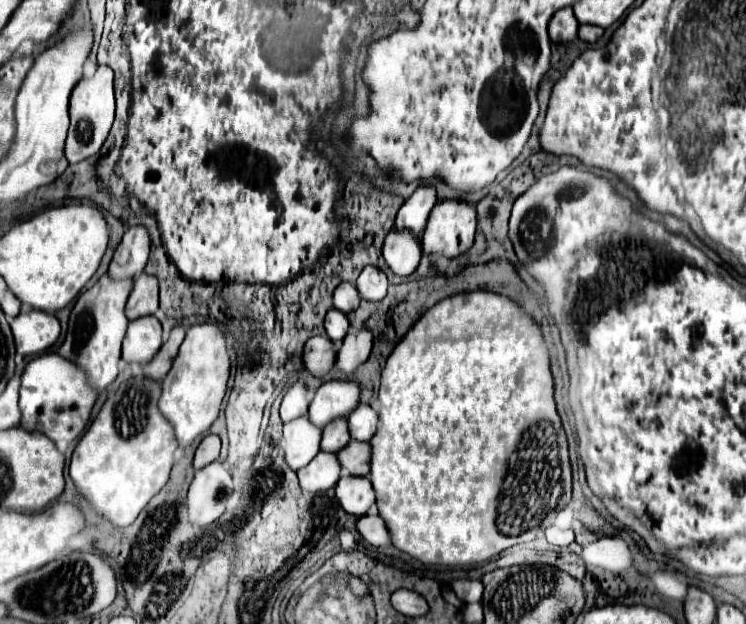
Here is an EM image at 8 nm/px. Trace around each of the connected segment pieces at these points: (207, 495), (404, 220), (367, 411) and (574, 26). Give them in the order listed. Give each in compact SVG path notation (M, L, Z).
M212 462L198 470L186 498L190 524L202 528L216 522L224 514L230 494L232 476L220 462Z
M420 186L400 208L394 228L408 230L414 236L420 236L426 228L428 216L436 206L436 190L430 186Z
M358 404L358 408L348 416L348 430L352 440L368 442L376 434L378 414L366 404Z
M562 8L560 12L556 12L556 16L552 16L552 20L548 24L550 40L554 44L572 42L578 38L578 28L580 28L580 24L578 24L572 8Z

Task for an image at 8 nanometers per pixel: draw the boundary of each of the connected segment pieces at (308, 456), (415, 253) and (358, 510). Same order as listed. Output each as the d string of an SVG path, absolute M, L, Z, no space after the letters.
M308 416L284 424L284 458L292 470L304 468L320 450L320 434Z
M390 232L384 240L382 248L384 260L388 268L400 276L410 276L420 262L420 240L412 240L412 236L404 236L404 232Z
M342 476L336 484L336 500L344 512L352 516L364 516L374 504L374 490L368 478Z

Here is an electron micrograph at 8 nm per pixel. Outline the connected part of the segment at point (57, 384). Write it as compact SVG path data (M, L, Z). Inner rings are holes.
M54 352L40 354L26 364L22 374L20 428L28 432L44 432L56 444L58 442L70 444L86 428L94 400L96 400L96 392L88 390L88 384L84 384L84 372L80 372L80 368L68 364L68 360L64 360Z

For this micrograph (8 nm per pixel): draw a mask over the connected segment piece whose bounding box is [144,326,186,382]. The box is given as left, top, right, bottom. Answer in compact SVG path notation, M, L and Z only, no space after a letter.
M176 326L172 332L170 332L170 338L166 344L162 344L162 348L158 350L158 354L152 358L152 362L148 362L144 366L144 376L154 380L154 382L162 382L162 378L168 374L168 370L172 368L172 362L174 362L174 356L178 354L178 348L184 340L184 334L186 334L186 328L184 326Z

